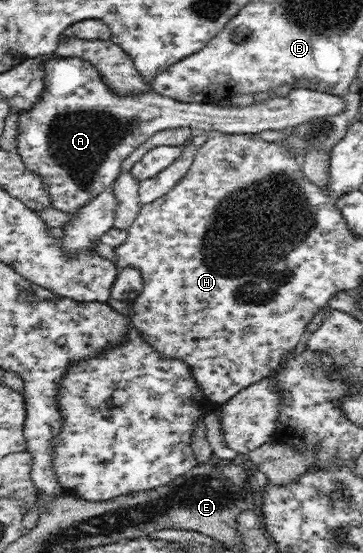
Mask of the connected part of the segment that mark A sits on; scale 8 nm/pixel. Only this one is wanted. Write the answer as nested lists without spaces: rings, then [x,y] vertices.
[[[51,57],[43,66],[43,74],[42,98],[32,110],[19,114],[17,149],[24,166],[41,177],[52,207],[63,212],[75,212],[92,198],[99,196],[99,192],[110,189],[120,175],[122,162],[135,148],[157,132],[185,127],[197,132],[219,131],[222,134],[254,135],[266,130],[282,131],[306,125],[307,122],[335,116],[345,110],[343,96],[323,94],[305,88],[292,89],[283,98],[277,98],[272,93],[260,96],[254,104],[245,108],[232,105],[230,101],[226,106],[178,102],[154,90],[146,91],[143,95],[115,95],[115,91],[111,91],[93,64],[77,57]]]

